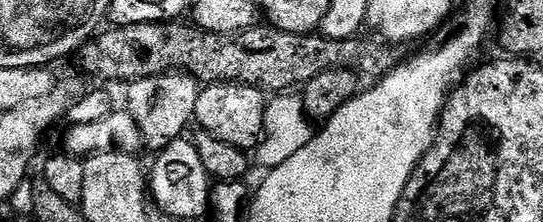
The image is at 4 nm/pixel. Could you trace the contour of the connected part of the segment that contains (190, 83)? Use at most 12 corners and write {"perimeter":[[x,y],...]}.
{"perimeter":[[187,73],[132,81],[127,111],[152,151],[184,133],[201,92]]}

